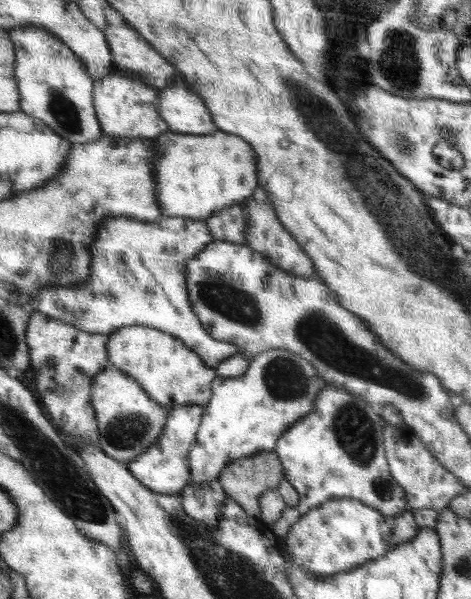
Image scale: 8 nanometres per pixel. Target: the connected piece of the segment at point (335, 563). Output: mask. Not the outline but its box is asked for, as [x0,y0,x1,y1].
[284,498,419,576]

